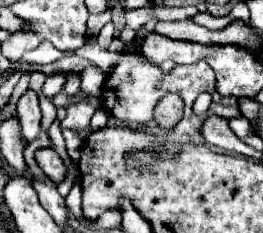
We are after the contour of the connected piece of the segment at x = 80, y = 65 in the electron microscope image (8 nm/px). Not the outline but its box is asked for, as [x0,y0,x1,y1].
[16,55,94,76]

